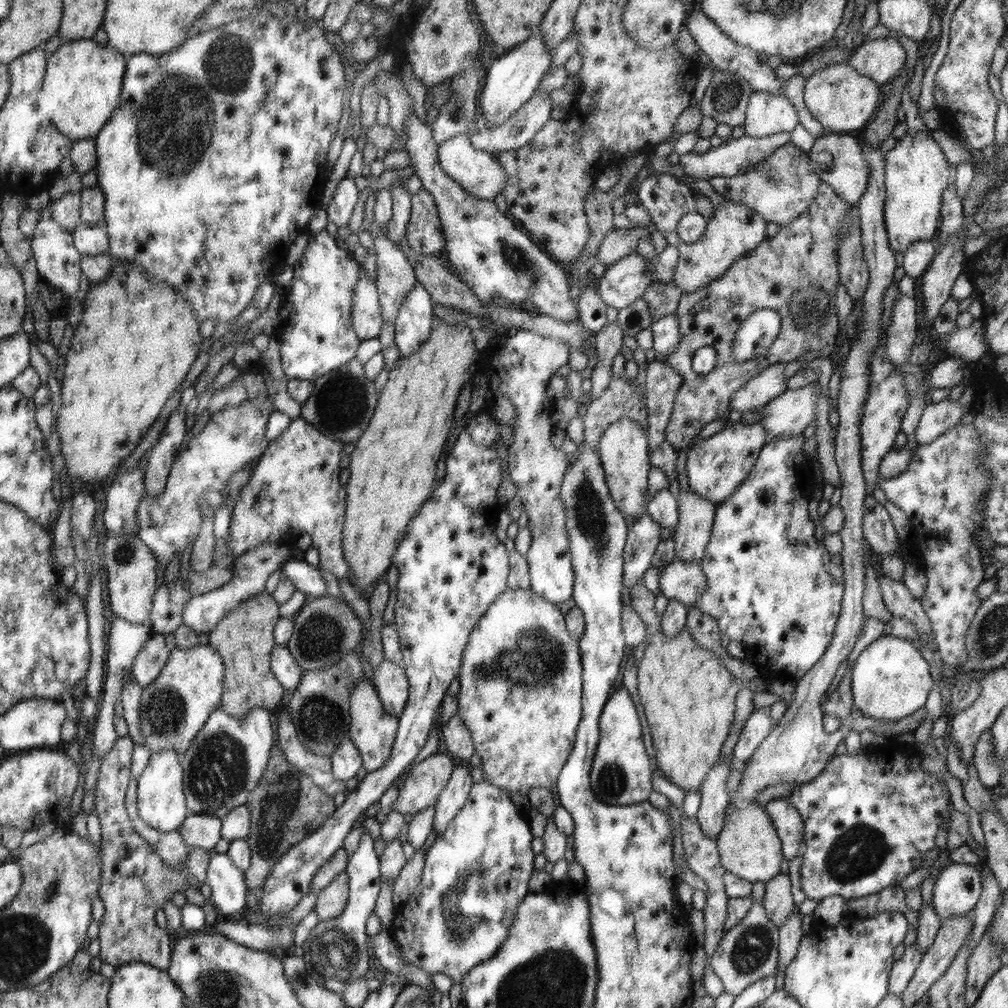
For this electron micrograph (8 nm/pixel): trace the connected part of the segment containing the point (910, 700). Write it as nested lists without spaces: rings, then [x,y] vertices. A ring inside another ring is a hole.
[[[888,635],[869,644],[855,660],[851,675],[854,707],[876,720],[897,721],[922,708],[934,686],[930,666],[914,648],[914,642]]]

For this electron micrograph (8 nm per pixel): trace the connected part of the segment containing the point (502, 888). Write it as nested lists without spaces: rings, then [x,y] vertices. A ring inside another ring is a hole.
[[[489,782],[474,783],[467,804],[447,830],[438,834],[426,853],[420,885],[395,910],[390,930],[404,962],[428,974],[442,973],[454,983],[460,983],[468,972],[492,960],[498,954],[500,944],[508,940],[519,904],[530,893],[528,881],[534,872],[534,852],[530,848],[530,840],[532,832],[528,821],[508,793]]]

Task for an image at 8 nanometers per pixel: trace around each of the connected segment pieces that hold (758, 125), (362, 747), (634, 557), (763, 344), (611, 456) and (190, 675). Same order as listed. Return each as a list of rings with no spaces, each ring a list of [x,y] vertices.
[[[754,91],[748,101],[743,126],[752,138],[790,133],[800,124],[795,106],[784,94]]]
[[[361,678],[352,689],[349,698],[349,715],[351,721],[348,738],[356,745],[363,760],[364,770],[369,773],[384,767],[391,758],[391,751],[394,750],[399,719],[387,713],[375,685],[370,680]]]
[[[648,514],[642,515],[628,532],[627,548],[624,551],[624,587],[632,588],[642,580],[644,573],[652,567],[654,553],[661,541],[660,524]]]
[[[762,309],[744,319],[735,332],[732,354],[738,364],[747,362],[755,356],[765,354],[782,330],[782,317],[779,312]]]
[[[621,418],[605,428],[598,442],[600,450],[600,460],[604,460],[604,472],[608,472],[608,489],[612,488],[612,499],[616,501],[616,508],[620,513],[624,513],[624,517],[638,517],[642,512],[644,497],[648,491],[648,473],[651,469],[651,448],[650,438],[647,436],[646,430],[629,418]]]
[[[200,643],[192,649],[176,646],[154,682],[143,688],[139,716],[143,744],[151,753],[175,750],[183,755],[203,731],[213,712],[222,707],[225,689],[226,666],[215,648]]]

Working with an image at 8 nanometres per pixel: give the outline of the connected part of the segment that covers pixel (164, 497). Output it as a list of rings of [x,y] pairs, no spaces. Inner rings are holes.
[[[247,400],[240,406],[225,408],[222,412],[211,415],[204,429],[198,436],[192,437],[185,450],[177,453],[172,461],[172,469],[166,481],[166,489],[160,495],[148,495],[144,492],[143,500],[136,511],[136,524],[140,540],[153,553],[162,568],[178,553],[182,555],[190,538],[196,538],[202,528],[204,516],[198,508],[198,499],[207,500],[207,491],[225,493],[232,476],[236,472],[251,468],[252,472],[270,446],[267,441],[268,415],[274,411],[273,402],[266,400]]]

